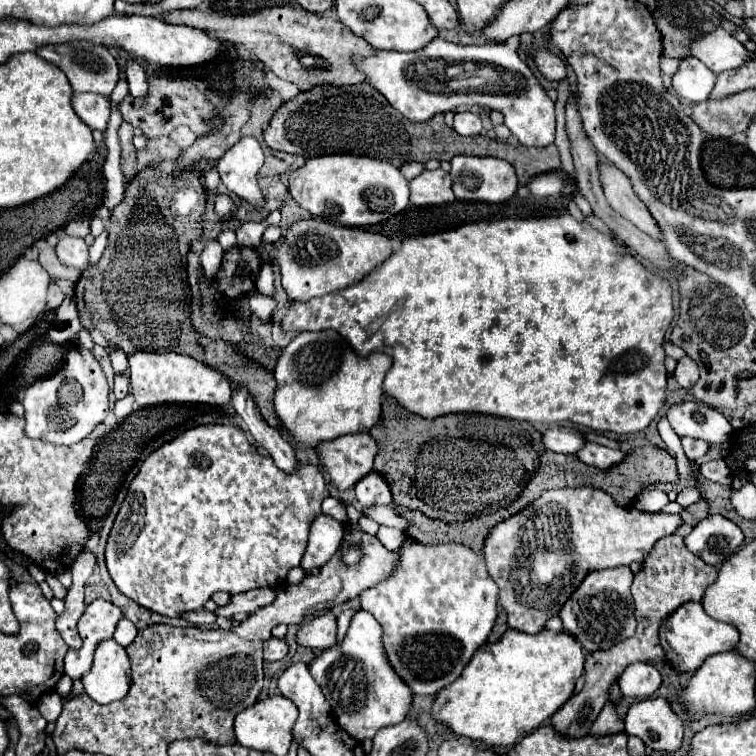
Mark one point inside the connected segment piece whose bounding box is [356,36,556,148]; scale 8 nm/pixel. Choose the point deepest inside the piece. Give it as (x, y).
(442, 76)

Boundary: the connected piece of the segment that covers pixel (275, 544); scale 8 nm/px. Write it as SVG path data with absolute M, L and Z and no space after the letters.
M210 424L210 426L194 426L186 432L182 432L180 436L172 438L168 444L164 444L162 448L156 448L140 466L140 472L134 476L134 480L130 482L126 500L116 516L116 522L110 530L108 542L106 542L106 566L108 572L114 580L114 584L118 586L118 590L122 594L126 594L130 600L138 602L140 606L170 616L170 618L178 618L182 612L190 612L190 610L200 610L204 606L204 602L218 590L224 590L228 594L240 594L240 592L248 592L252 588L280 588L288 574L288 570L298 568L300 560L304 556L306 544L308 544L308 532L310 526L314 522L314 518L318 518L322 514L322 502L324 498L330 496L328 490L328 482L326 482L326 474L322 472L320 466L312 466L312 464L298 464L294 468L294 474L286 474L284 470L278 470L278 466L274 466L272 458L264 458L258 454L258 450L248 442L248 436L242 428L238 426L230 426L230 424Z

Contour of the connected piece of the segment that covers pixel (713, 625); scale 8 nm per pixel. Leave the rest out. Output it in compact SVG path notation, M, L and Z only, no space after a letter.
M686 602L680 608L676 608L660 626L660 646L664 650L664 656L672 670L676 674L690 674L694 672L704 658L720 652L728 652L738 642L738 630L730 624L718 622L710 618L700 602Z

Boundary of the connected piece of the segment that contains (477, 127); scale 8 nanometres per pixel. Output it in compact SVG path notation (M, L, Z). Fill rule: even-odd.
M456 112L454 130L462 136L478 136L482 132L480 116L474 112Z

